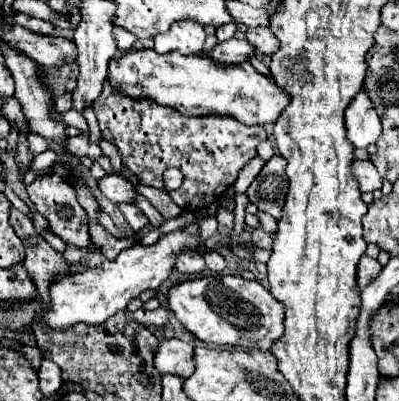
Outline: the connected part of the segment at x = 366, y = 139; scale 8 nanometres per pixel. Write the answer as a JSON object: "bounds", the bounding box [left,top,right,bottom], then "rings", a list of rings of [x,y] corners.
{"bounds":[346,91,380,149],"rings":[[[360,91],[346,109],[346,137],[356,149],[366,149],[380,135],[380,117],[376,115],[370,97]]]}

